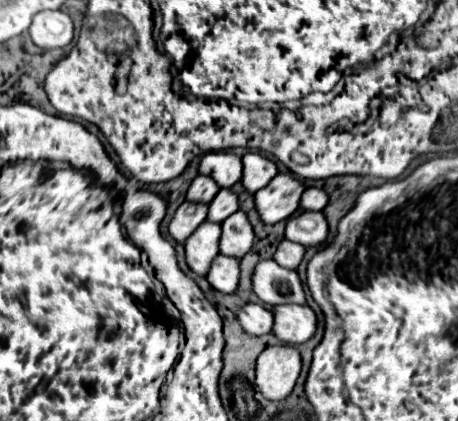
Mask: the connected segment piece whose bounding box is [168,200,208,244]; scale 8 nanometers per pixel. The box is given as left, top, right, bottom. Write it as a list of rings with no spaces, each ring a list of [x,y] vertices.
[[[184,202],[178,210],[176,210],[176,216],[172,218],[170,222],[170,234],[176,242],[184,244],[192,232],[206,220],[206,214],[208,214],[208,206],[206,204],[198,204],[198,202]]]

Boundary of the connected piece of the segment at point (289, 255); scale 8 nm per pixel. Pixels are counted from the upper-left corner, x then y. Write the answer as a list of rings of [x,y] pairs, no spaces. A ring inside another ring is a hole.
[[[282,240],[276,254],[274,254],[274,260],[284,266],[284,268],[290,268],[290,270],[296,270],[302,262],[306,254],[306,248],[296,244],[296,242],[290,242],[290,240]]]

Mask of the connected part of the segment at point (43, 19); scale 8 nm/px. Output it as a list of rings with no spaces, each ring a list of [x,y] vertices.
[[[44,10],[34,16],[30,36],[44,50],[64,48],[74,40],[74,22],[66,12]]]

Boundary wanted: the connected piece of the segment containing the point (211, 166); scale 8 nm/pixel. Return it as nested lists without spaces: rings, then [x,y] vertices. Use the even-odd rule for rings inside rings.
[[[208,152],[202,158],[200,174],[212,176],[220,188],[232,188],[242,180],[240,156],[232,152]]]

